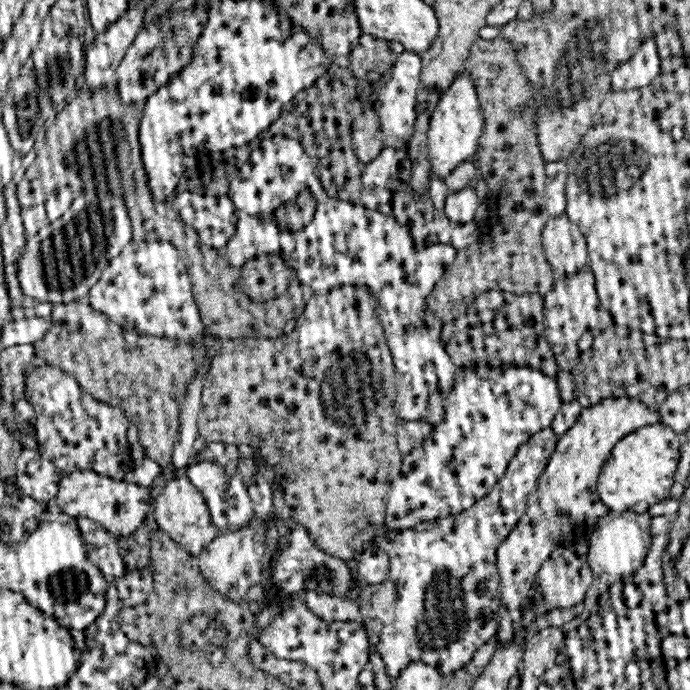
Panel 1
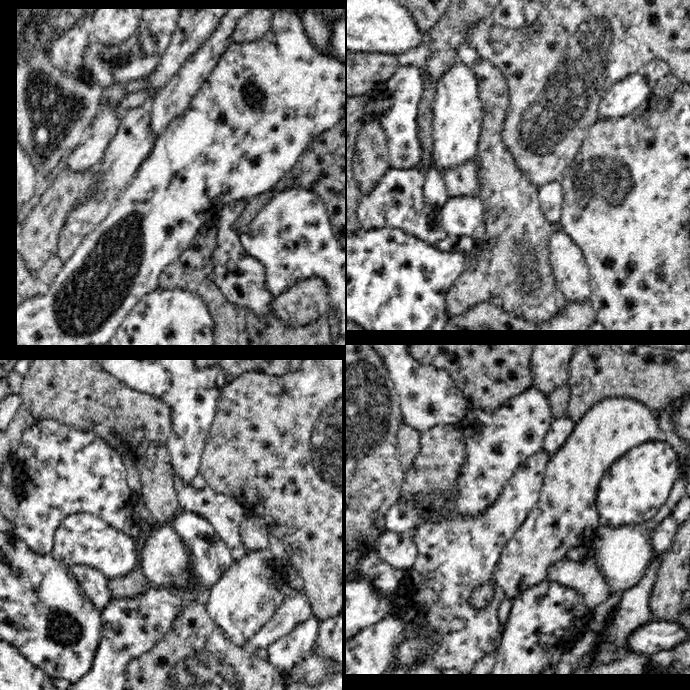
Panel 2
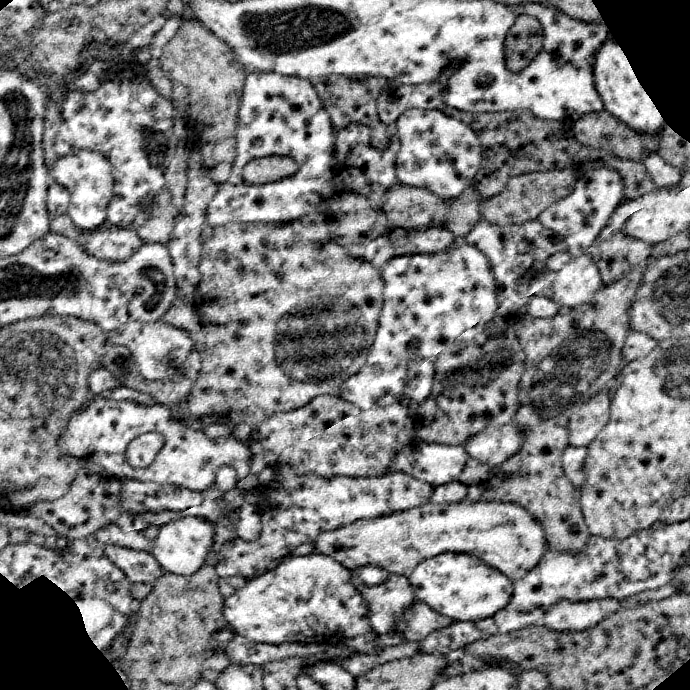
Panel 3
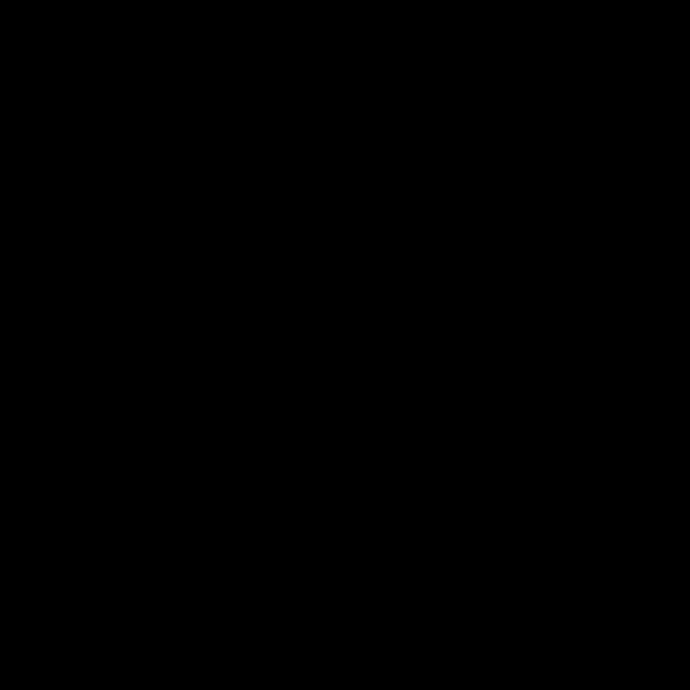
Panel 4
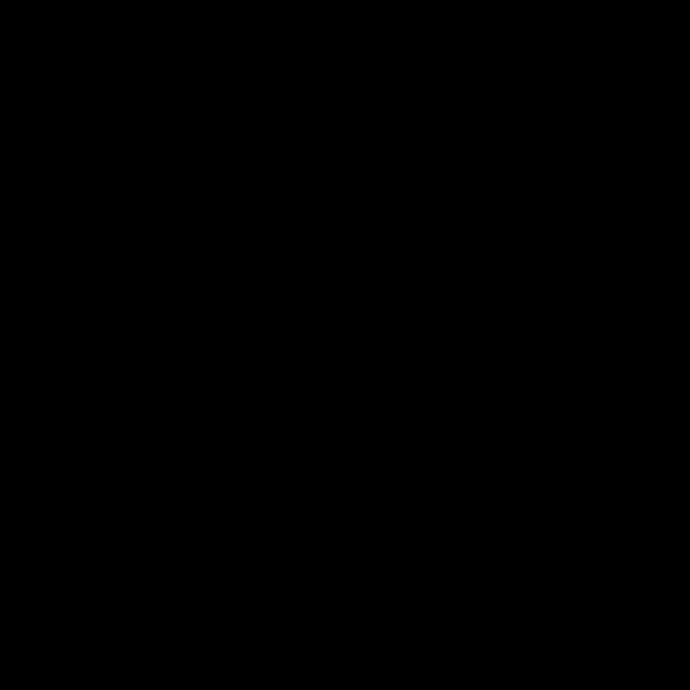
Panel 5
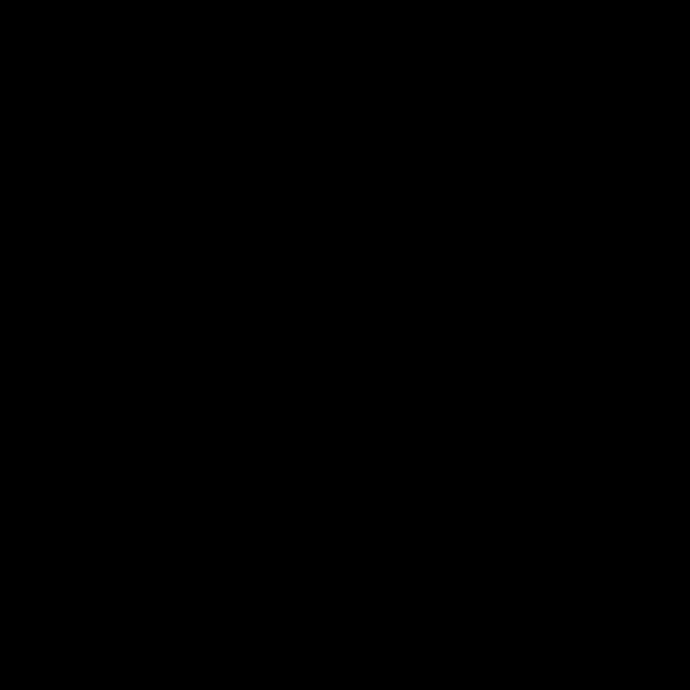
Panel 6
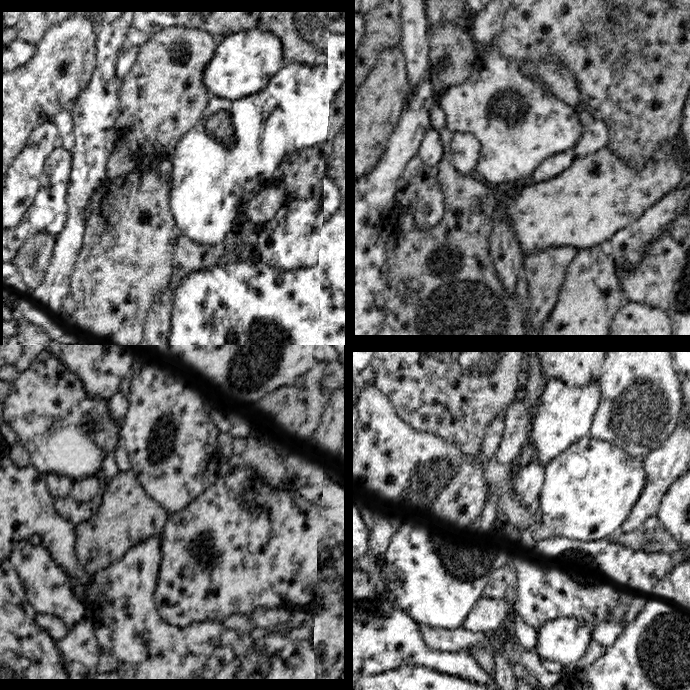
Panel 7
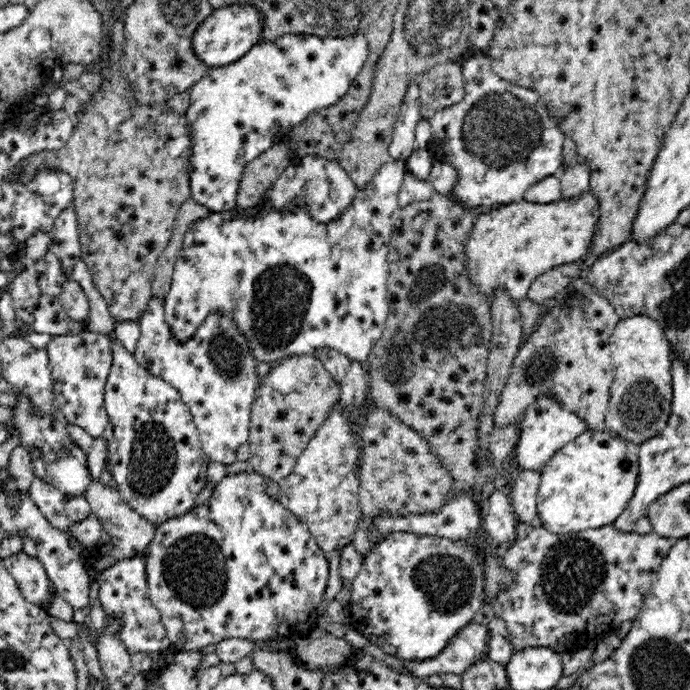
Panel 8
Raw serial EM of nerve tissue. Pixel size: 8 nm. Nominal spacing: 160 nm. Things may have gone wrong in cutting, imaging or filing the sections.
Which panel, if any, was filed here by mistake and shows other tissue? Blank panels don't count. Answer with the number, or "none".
none

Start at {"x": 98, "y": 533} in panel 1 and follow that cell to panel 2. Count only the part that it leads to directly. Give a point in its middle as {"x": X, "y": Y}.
{"x": 93, "y": 581}

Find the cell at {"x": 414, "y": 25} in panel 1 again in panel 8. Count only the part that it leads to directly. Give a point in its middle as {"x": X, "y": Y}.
{"x": 224, "y": 37}

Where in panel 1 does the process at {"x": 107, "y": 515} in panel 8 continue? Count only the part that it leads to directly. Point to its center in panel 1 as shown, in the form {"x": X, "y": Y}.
{"x": 181, "y": 511}

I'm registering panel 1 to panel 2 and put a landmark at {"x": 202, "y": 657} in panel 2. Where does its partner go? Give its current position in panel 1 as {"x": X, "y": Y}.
{"x": 200, "y": 608}

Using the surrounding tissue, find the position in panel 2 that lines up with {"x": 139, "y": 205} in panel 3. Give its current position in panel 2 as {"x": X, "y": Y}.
{"x": 133, "y": 507}

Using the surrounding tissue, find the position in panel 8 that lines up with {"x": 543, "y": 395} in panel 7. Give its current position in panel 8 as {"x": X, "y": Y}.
{"x": 542, "y": 390}

